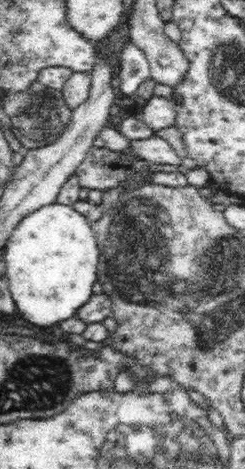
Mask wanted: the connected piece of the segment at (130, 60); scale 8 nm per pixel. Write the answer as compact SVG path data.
M132 42L124 44L119 56L117 88L123 96L133 97L145 78L151 76L146 54Z

